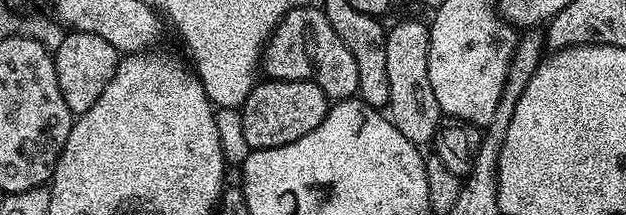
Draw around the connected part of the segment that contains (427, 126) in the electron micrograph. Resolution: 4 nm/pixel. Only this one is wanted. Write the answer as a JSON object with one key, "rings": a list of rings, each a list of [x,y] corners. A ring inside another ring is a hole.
{"rings":[[[425,19],[402,20],[386,34],[384,54],[388,61],[388,115],[396,130],[400,130],[408,142],[419,146],[429,145],[433,141],[438,125],[444,120],[436,94],[432,94],[432,82],[428,82],[429,45],[430,26]]]}

